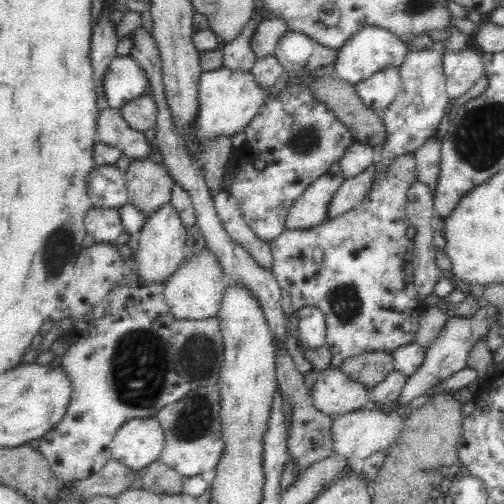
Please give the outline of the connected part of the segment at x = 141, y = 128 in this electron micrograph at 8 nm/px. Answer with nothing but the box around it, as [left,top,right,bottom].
[121,94,157,133]

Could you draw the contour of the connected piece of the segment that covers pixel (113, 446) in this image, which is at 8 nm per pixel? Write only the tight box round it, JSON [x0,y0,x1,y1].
[108,415,164,470]

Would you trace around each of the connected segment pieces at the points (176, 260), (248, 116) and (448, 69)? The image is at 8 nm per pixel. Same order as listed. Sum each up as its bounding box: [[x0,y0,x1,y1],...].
[[134,201,188,283],[191,68,268,146],[443,48,484,99]]

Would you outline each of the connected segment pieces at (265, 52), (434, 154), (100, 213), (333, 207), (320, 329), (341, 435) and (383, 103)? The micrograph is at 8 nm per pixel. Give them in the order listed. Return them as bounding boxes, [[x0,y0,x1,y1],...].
[[250,18,287,59],[414,135,440,192],[85,207,125,243],[325,164,374,221],[299,304,327,348],[331,408,404,460],[356,66,401,114]]

